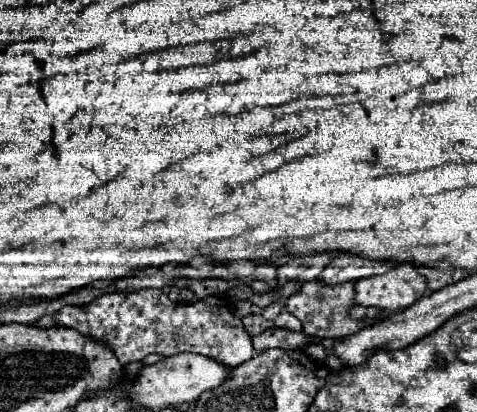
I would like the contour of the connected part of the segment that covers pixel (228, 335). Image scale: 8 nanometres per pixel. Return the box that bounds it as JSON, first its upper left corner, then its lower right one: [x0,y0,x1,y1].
[56,289,254,367]

